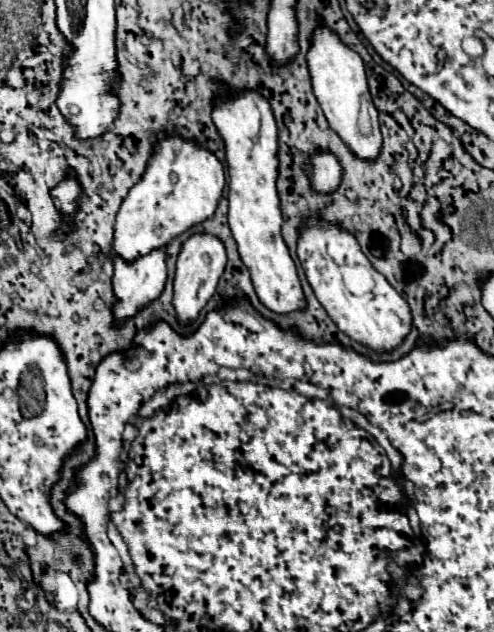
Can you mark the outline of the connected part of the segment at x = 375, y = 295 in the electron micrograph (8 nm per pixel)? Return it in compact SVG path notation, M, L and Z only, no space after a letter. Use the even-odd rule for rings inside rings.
M308 219L300 231L296 253L318 301L342 333L376 353L390 353L406 339L412 329L412 309L384 275L370 265L354 235L328 221Z

